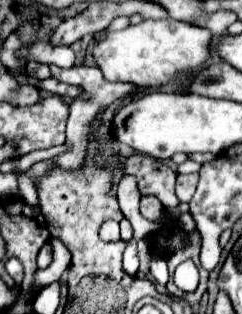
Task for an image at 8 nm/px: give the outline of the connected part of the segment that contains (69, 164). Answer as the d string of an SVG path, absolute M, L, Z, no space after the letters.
M50 64L50 72L52 72L52 78L60 80L60 82L66 82L66 84L78 84L84 88L84 96L76 98L72 104L70 104L70 114L68 114L68 120L66 120L66 144L72 146L70 152L62 154L62 156L56 156L54 160L46 160L46 166L32 166L28 170L28 176L32 178L34 182L34 176L42 176L42 172L46 172L46 168L50 168L52 164L58 164L66 170L74 170L74 168L80 168L82 166L82 160L84 160L84 152L86 152L86 144L88 144L88 124L92 122L94 114L104 106L110 106L112 102L120 100L122 96L130 94L134 90L134 84L130 82L110 82L102 76L102 70L100 68L90 68L90 66L72 66L72 68L58 68L54 64Z

